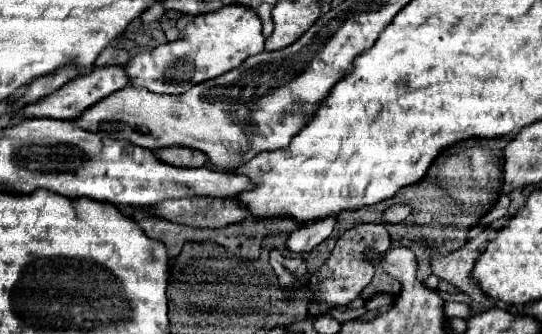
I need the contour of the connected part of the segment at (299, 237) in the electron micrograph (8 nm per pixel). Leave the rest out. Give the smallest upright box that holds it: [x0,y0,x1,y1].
[287,218,335,252]

